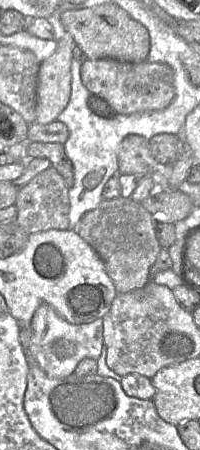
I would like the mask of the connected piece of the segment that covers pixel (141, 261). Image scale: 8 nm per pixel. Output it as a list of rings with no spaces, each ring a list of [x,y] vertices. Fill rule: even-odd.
[[[117,197],[103,200],[96,208],[83,214],[74,230],[88,243],[103,260],[107,274],[114,283],[118,294],[131,292],[144,287],[150,281],[150,270],[162,249],[154,229],[154,216],[131,197]]]

